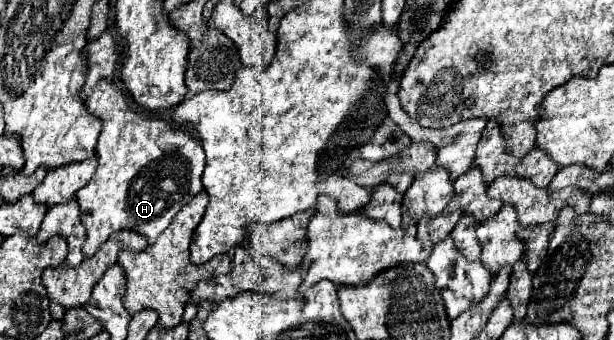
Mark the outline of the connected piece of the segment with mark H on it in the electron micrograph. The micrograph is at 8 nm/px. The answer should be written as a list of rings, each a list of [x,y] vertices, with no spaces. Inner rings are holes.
[[[99,82],[93,94],[85,100],[89,114],[101,120],[101,134],[97,140],[97,170],[93,178],[87,182],[83,190],[75,196],[81,210],[81,224],[87,230],[87,240],[81,248],[85,258],[91,258],[95,250],[117,230],[135,230],[137,234],[147,238],[147,246],[155,242],[155,238],[171,224],[175,214],[203,190],[201,174],[205,170],[205,154],[199,146],[199,140],[183,128],[173,126],[169,120],[155,118],[147,112],[137,112],[129,108],[131,98],[121,92],[119,86],[111,82]]]

